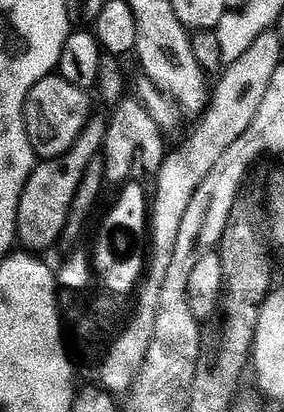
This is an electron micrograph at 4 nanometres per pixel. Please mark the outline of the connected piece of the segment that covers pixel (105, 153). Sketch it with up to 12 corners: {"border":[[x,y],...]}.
{"border":[[140,99],[110,110],[102,151],[116,186],[155,179],[168,153]]}

